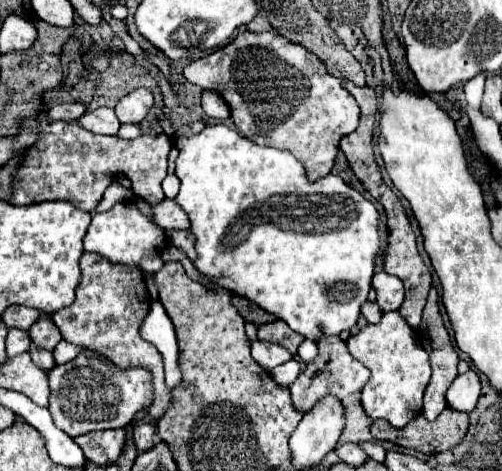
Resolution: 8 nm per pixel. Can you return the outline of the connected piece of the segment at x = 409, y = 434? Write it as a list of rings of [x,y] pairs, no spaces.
[[[446,407],[438,415],[436,421],[426,421],[422,415],[418,415],[406,427],[402,427],[402,429],[388,425],[388,421],[384,421],[384,419],[378,419],[378,421],[372,423],[372,437],[378,439],[378,441],[396,443],[400,447],[410,447],[410,449],[416,449],[416,451],[422,451],[422,453],[440,453],[440,451],[448,451],[448,449],[456,447],[458,443],[462,443],[462,439],[466,437],[468,425],[470,425],[468,413],[454,411],[454,409]]]

